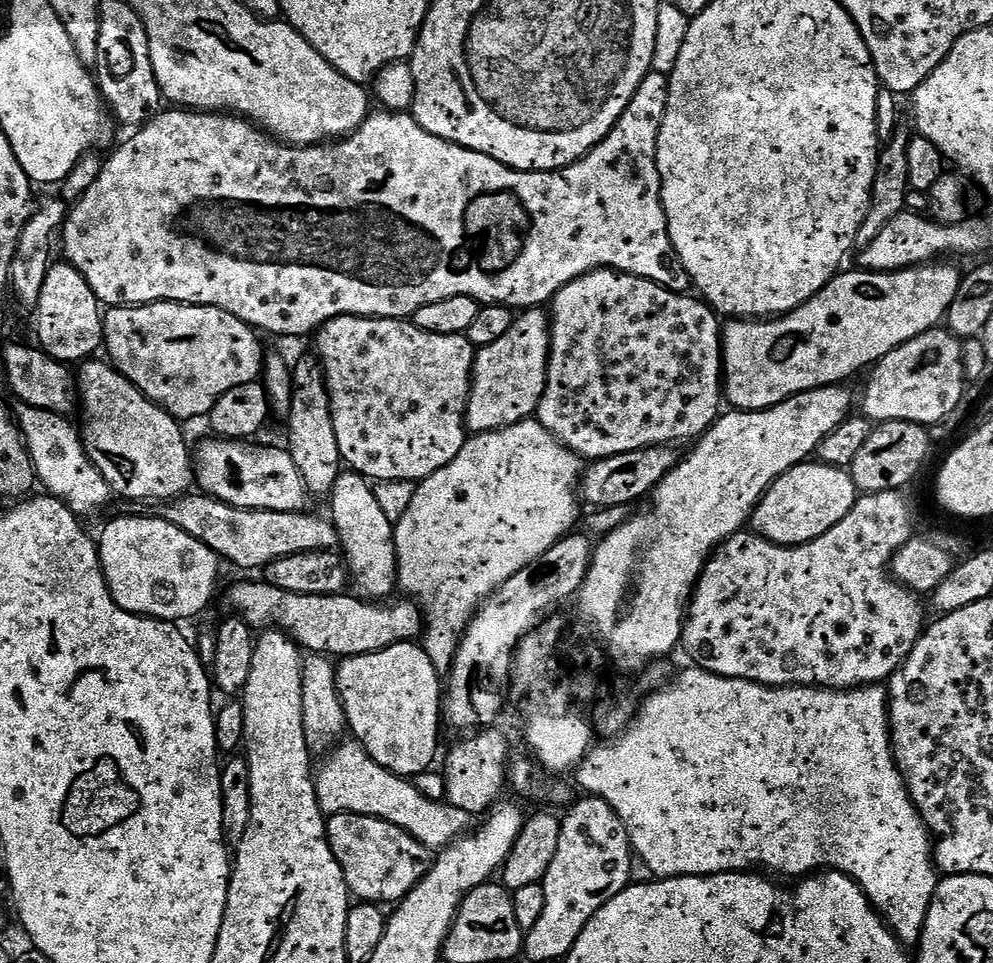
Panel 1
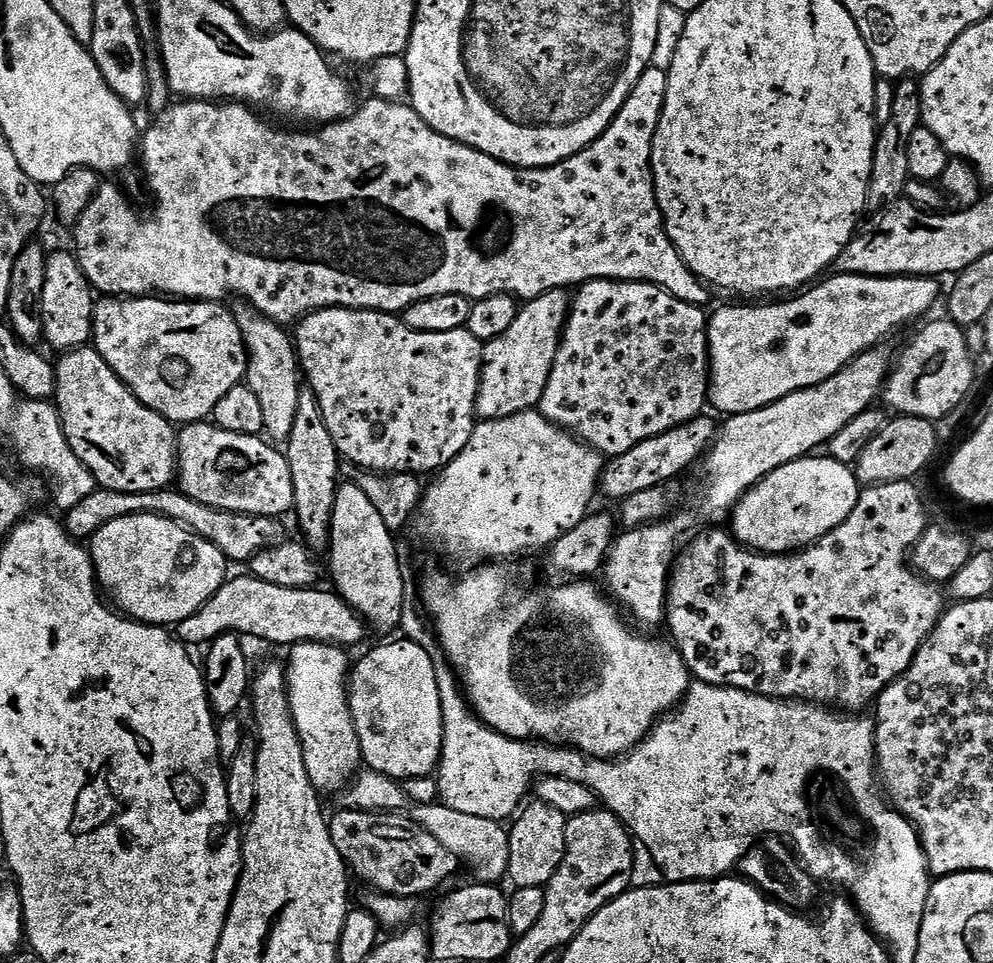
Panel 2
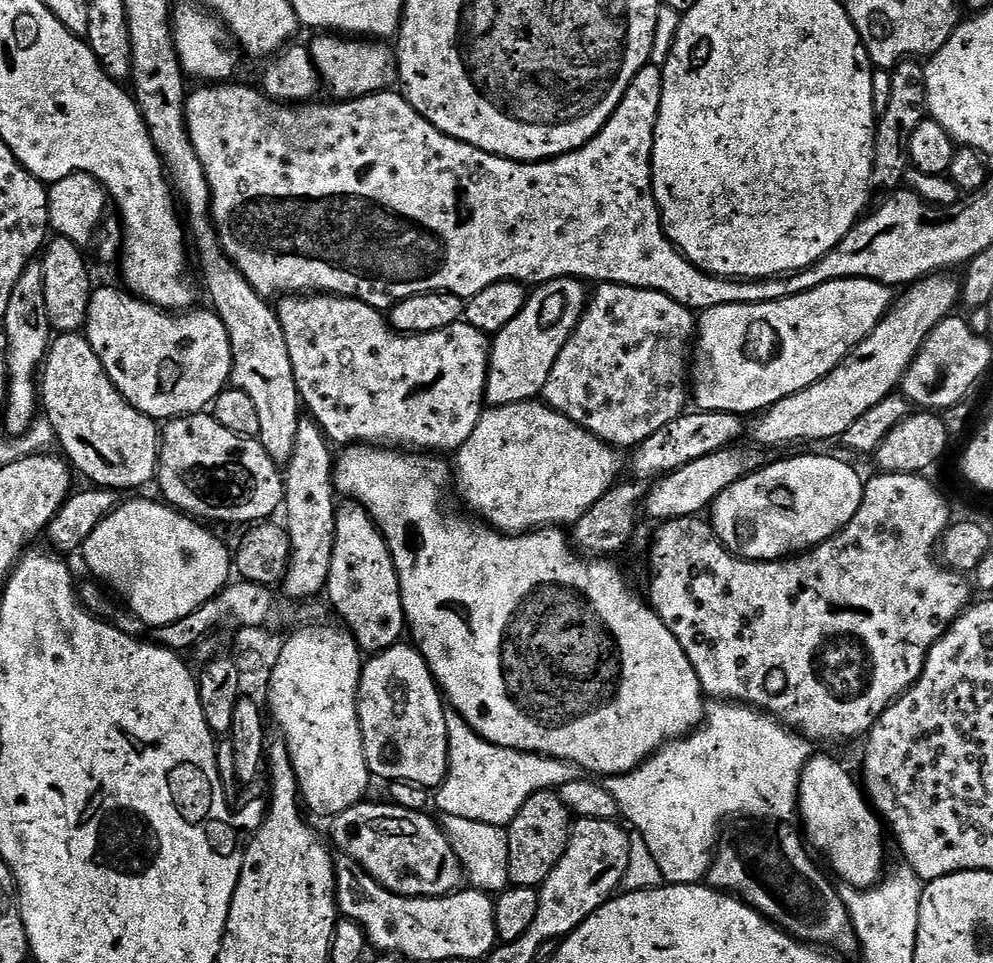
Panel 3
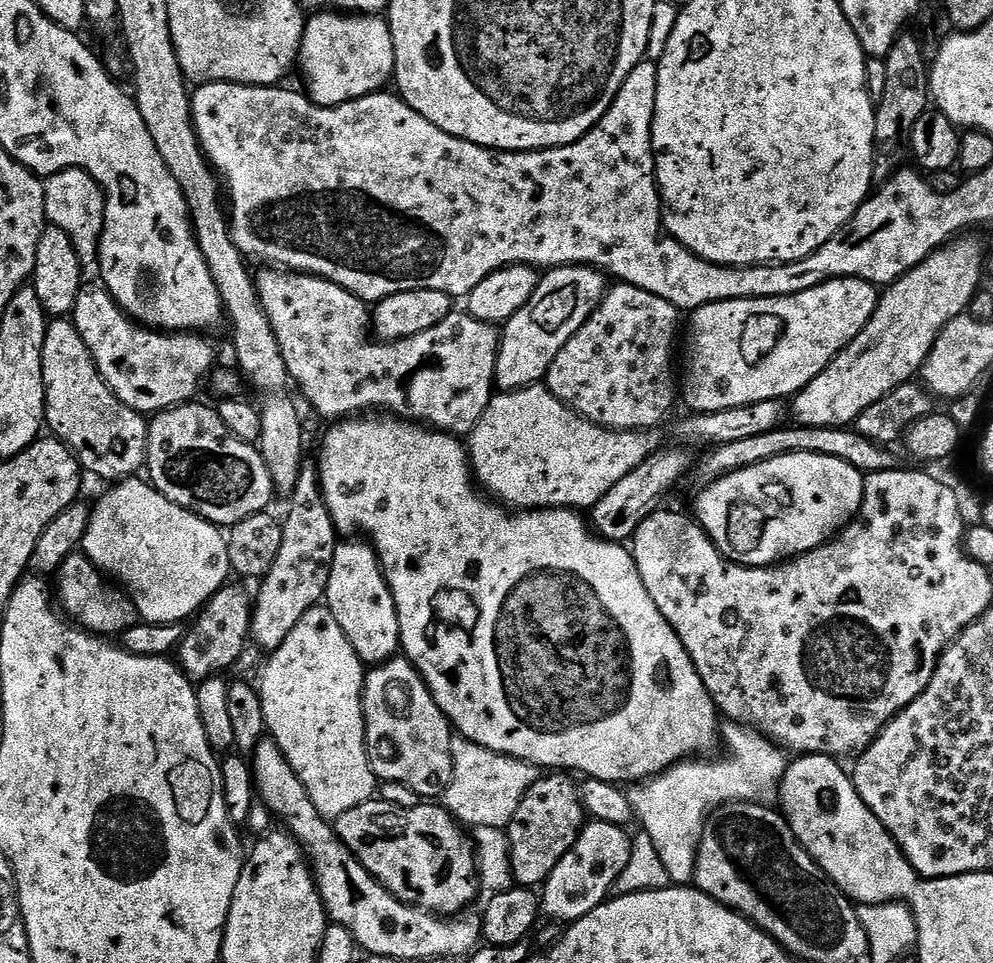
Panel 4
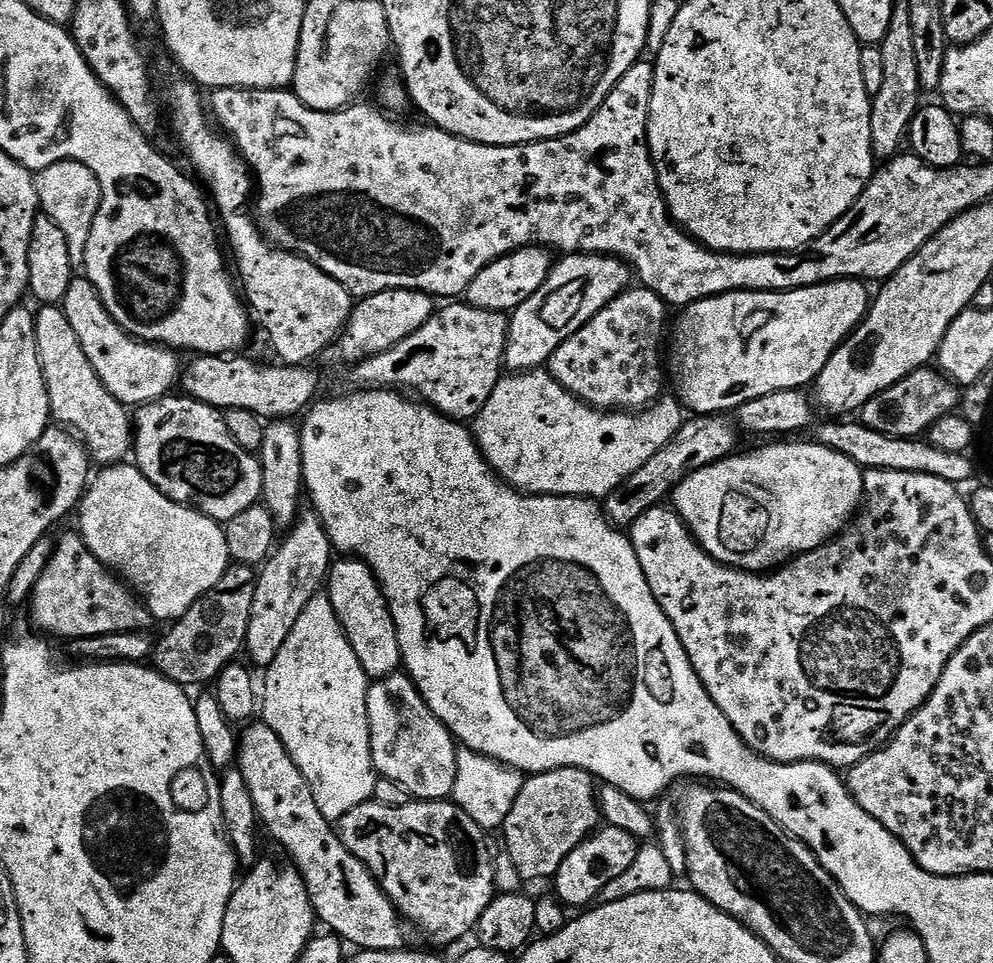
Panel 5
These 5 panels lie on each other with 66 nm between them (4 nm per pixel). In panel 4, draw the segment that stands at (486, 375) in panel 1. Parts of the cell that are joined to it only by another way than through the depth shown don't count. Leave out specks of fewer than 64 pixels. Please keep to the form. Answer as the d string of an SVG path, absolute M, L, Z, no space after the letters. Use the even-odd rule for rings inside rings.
M567 264L565 268L554 268L545 271L540 277L540 284L534 290L530 302L514 314L503 325L500 332L500 353L496 363L495 387L501 392L512 392L516 388L529 388L531 384L539 384L545 379L562 346L578 334L578 330L594 314L594 310L604 301L604 294L610 287L605 273L599 268L589 268L586 264Z

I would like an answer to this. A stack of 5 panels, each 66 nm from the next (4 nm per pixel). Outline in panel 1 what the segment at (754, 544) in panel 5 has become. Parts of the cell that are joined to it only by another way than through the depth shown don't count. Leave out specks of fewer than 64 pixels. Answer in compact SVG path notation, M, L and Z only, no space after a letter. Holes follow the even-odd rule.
M805 462L786 470L786 474L779 476L768 487L768 491L764 493L755 512L752 513L750 528L755 535L761 536L763 540L768 540L772 544L785 546L809 544L814 538L826 534L826 530L838 526L838 522L842 522L842 518L846 518L846 514L850 514L857 499L858 489L855 482L852 481L851 471L819 462Z

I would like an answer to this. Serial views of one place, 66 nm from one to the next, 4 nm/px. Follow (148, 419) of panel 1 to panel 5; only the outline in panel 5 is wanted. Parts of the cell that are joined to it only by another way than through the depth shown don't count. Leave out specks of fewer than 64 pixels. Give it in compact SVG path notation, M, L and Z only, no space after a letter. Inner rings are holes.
M44 306L36 312L36 341L38 358L50 398L51 419L57 425L71 430L88 450L97 465L123 464L134 448L134 420L129 409L98 378L78 334L70 327L63 307Z

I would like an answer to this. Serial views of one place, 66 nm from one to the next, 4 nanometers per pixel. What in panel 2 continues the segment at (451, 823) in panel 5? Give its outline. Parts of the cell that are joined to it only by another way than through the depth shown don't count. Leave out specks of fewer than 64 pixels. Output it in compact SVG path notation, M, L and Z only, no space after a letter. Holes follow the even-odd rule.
M343 810L331 817L332 841L338 846L351 875L365 880L369 889L390 896L420 898L423 892L432 892L452 876L458 865L457 857L446 850L436 838L404 814L395 812L362 812Z

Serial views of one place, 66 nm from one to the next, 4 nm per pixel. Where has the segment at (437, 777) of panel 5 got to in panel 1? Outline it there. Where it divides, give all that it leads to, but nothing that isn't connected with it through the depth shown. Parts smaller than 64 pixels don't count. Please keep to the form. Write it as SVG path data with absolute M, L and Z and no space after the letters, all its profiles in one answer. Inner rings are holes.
M419 643L391 644L370 654L345 656L336 664L336 689L348 719L348 728L353 732L355 743L361 744L387 772L396 776L413 778L427 772L436 760L440 748L442 729L442 676L426 658Z

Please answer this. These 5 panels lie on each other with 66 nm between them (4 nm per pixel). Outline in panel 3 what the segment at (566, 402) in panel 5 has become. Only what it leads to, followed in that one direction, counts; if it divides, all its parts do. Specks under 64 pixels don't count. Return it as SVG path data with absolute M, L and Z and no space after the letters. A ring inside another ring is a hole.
M539 399L507 404L501 408L488 406L480 413L478 426L474 430L474 434L470 434L470 438L466 438L463 446L457 448L454 453L454 459L456 459L456 464L454 460L454 488L455 491L456 488L460 491L461 498L477 512L473 512L476 516L498 532L519 534L549 526L571 526L578 522L578 518L582 518L582 514L586 514L586 510L590 510L590 506L594 506L594 502L598 502L598 498L602 498L602 494L606 494L608 489L617 483L619 476L616 475L620 472L620 456L621 453L613 448L611 444L605 444L597 436L590 434L582 426L570 422L570 418L566 418L560 412L555 412L554 409L549 408L547 404Z

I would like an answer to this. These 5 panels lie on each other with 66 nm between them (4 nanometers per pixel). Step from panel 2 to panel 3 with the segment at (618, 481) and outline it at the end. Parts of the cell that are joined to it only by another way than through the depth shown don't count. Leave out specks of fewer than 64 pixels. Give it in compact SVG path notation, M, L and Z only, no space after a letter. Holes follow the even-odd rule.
M699 410L685 411L684 415L674 418L674 422L666 422L662 430L650 434L641 444L631 449L632 472L636 478L652 476L659 478L665 472L673 472L686 462L698 462L698 458L706 458L706 454L714 454L723 448L731 448L744 432L743 415L734 412L702 412Z

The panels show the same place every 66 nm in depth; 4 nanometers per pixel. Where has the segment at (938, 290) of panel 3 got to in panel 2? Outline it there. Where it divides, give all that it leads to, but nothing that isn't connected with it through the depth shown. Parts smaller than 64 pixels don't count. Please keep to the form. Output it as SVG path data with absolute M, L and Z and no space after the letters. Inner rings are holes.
M877 346L868 352L863 352L858 358L854 358L838 374L826 378L813 388L803 388L778 402L768 404L765 408L759 408L753 412L737 412L729 415L725 424L721 423L718 435L712 441L711 448L706 453L708 460L708 477L704 480L704 504L714 519L720 520L729 515L732 509L749 492L759 480L770 475L778 466L786 466L795 460L803 460L805 456L823 449L846 422L858 418L867 408L873 407L881 395L884 382L888 378L893 367L893 357L888 357L887 347Z

